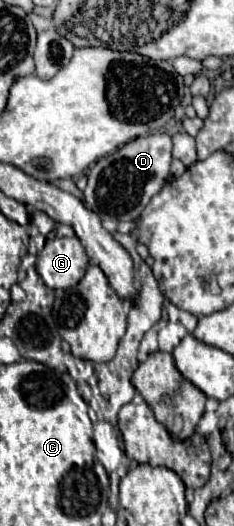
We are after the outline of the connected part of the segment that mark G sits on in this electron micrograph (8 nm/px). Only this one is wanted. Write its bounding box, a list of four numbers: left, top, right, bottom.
[36,236,88,288]

